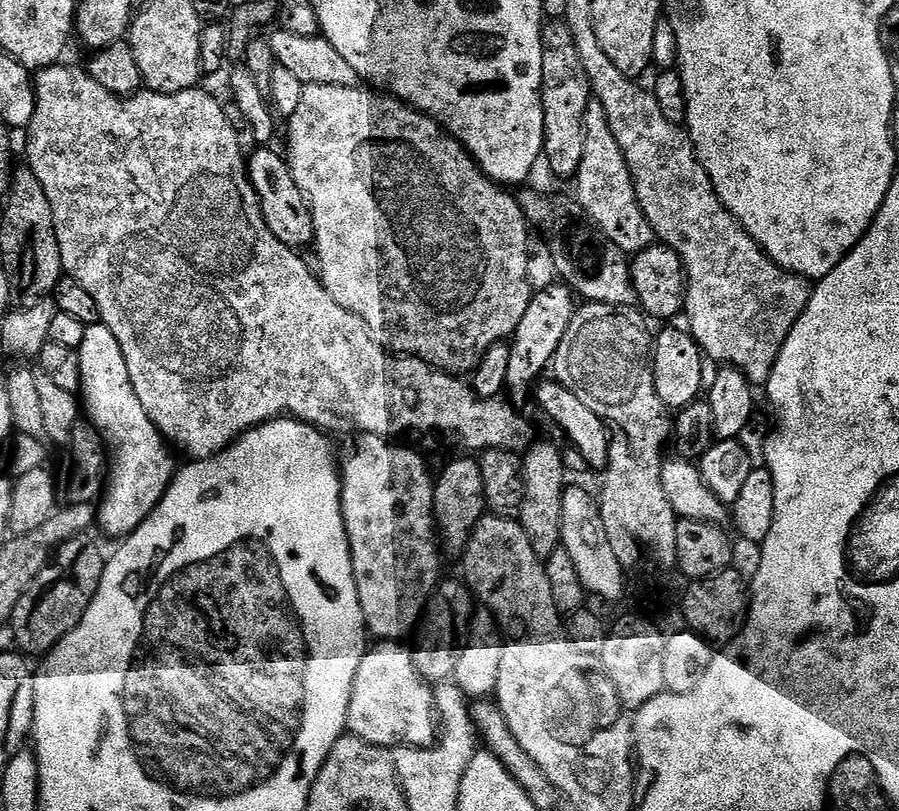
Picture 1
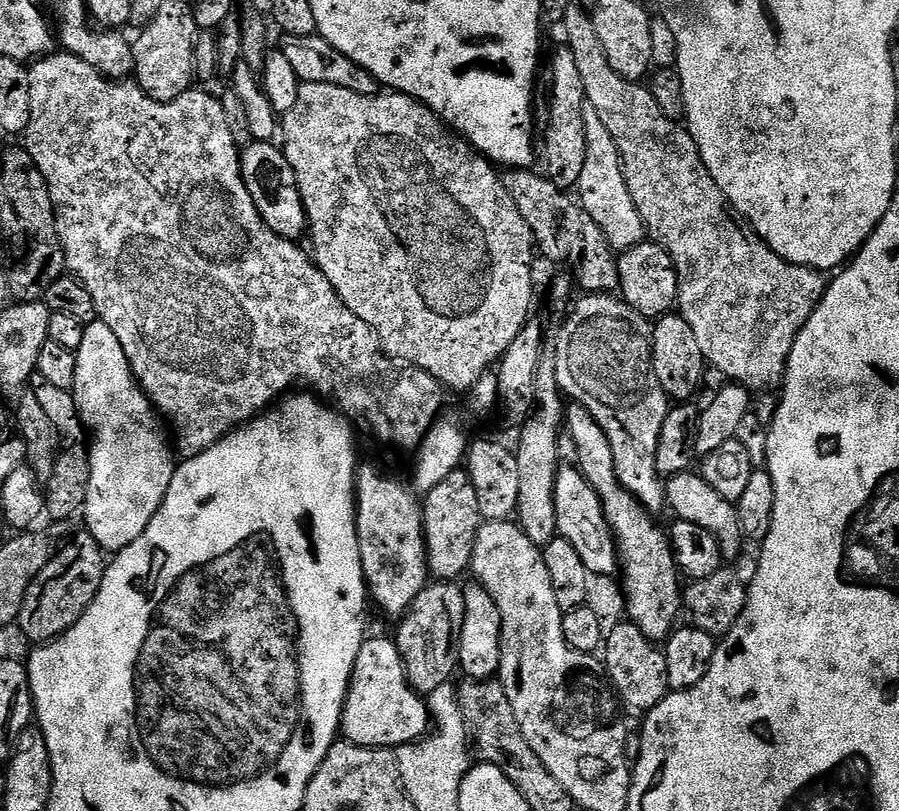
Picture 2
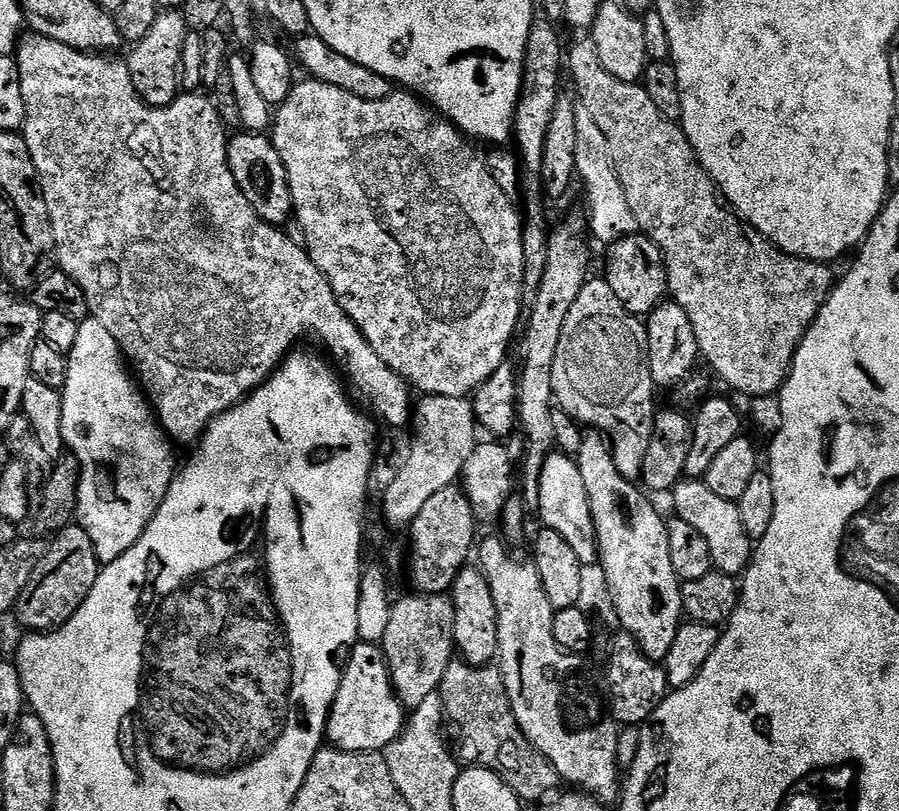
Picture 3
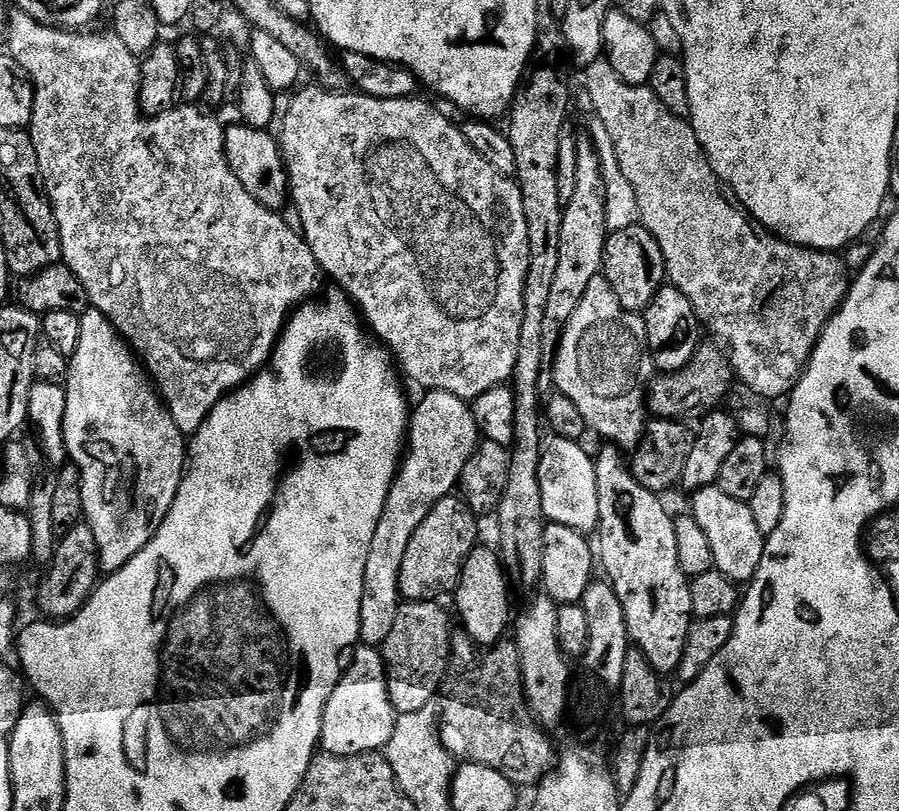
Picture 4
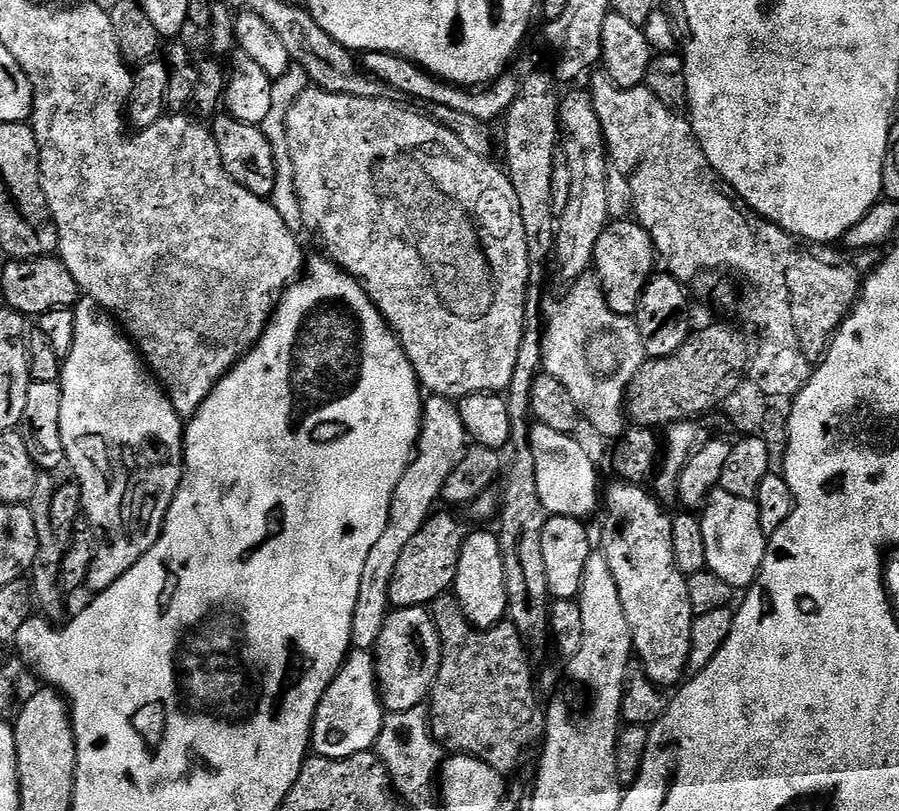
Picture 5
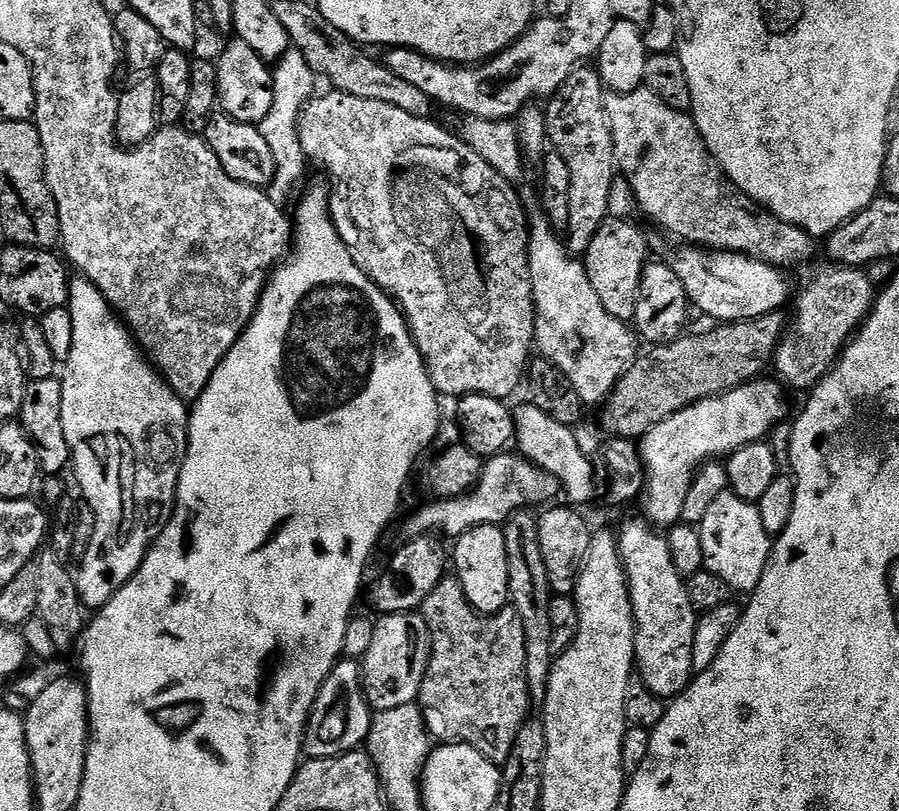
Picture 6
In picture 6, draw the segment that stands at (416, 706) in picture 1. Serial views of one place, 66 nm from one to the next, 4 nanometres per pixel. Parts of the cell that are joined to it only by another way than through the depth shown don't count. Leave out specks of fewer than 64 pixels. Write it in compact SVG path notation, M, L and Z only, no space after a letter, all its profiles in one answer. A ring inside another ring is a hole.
M352 658L341 659L326 678L326 682L322 682L322 690L318 690L318 698L314 702L312 713L308 715L308 725L304 731L303 755L309 760L321 760L357 751L367 741L373 715L372 709L368 707L368 700L364 697L364 685L360 682L359 663Z

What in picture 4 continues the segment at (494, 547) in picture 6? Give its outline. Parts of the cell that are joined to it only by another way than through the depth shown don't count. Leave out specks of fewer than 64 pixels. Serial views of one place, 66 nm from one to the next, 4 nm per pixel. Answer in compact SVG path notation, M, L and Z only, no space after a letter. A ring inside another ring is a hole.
M477 546L462 566L454 599L456 599L455 615L458 617L459 627L478 646L491 646L505 639L504 631L507 628L509 631L510 621L514 616L512 604L508 601L508 587L510 581L499 555L493 549L491 552L484 546Z

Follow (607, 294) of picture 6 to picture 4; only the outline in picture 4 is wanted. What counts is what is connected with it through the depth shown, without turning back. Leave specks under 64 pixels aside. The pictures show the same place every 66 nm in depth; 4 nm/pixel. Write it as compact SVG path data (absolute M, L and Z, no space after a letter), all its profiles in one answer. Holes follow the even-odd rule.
M642 226L611 233L604 247L602 275L610 282L618 302L626 310L640 314L666 284L666 269L658 242Z

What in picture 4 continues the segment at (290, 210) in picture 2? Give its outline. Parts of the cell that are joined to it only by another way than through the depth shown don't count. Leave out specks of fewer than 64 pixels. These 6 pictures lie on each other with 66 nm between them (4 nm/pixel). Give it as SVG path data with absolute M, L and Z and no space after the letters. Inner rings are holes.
M237 122L228 124L224 130L224 153L232 173L242 182L246 194L272 212L280 212L289 203L290 185L288 170L284 167L284 153L280 150L277 137L271 131L252 128L249 124Z

